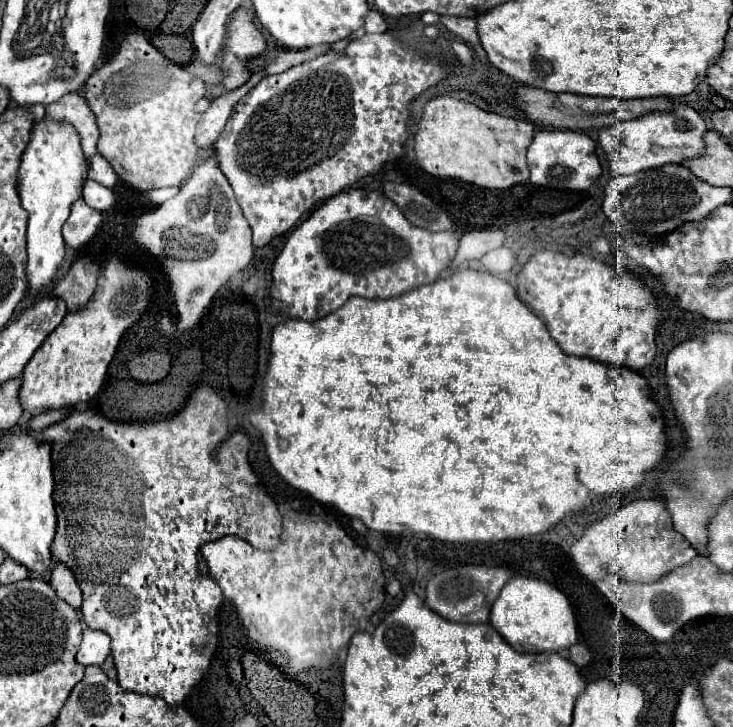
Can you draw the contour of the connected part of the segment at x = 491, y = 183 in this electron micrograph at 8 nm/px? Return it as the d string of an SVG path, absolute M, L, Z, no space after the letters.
M451 96L433 98L417 122L413 136L419 166L439 178L455 178L487 190L505 190L529 180L525 162L533 126L525 118L503 116Z

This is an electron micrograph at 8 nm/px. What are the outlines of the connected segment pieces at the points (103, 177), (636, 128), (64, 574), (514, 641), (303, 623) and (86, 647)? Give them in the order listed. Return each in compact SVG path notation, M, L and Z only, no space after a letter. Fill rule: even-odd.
M95 154L87 166L87 178L96 180L102 185L113 188L118 183L118 176L115 174L115 170L109 166L109 162L105 162L103 156Z
M673 102L669 114L645 114L645 118L633 118L633 122L619 122L599 132L599 144L609 156L613 174L637 174L641 170L657 168L669 162L683 162L687 158L699 156L703 152L701 136L705 132L705 122L691 106Z
M63 562L55 564L55 570L51 574L51 586L57 590L59 598L69 602L69 606L73 606L75 610L81 608L81 602L83 602L81 588L77 584L73 570L69 570L69 566L65 566Z
M530 576L511 578L491 608L491 626L517 652L559 652L577 642L577 620L563 592Z
M287 502L279 504L279 508L283 508L283 534L277 548L269 552L255 550L237 536L223 536L221 540L203 544L201 554L207 562L209 576L217 580L225 600L235 606L247 636L259 646L285 652L291 672L299 674L307 668L331 666L339 652L349 646L351 636L367 630L379 602L383 604L385 578L379 556L375 556L371 550L365 550L363 556L363 548L359 548L345 534L333 516L323 514L315 518L313 514L293 510Z
M85 628L83 642L81 642L81 648L77 652L77 662L83 666L91 666L91 664L101 666L111 652L109 644L111 644L111 638L105 632Z

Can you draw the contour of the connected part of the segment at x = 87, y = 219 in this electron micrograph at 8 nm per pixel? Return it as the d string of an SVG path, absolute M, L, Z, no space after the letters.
M77 200L71 206L71 216L67 218L67 222L63 226L65 244L73 250L81 248L83 244L87 244L93 238L99 224L101 224L101 212L87 206L85 200Z

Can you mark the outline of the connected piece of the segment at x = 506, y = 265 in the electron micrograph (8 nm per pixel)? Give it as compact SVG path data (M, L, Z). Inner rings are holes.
M497 248L497 250L493 250L493 252L489 252L489 254L485 254L481 258L481 264L489 272L495 272L495 274L511 270L513 262L515 262L515 254L511 250L507 250L507 248Z

